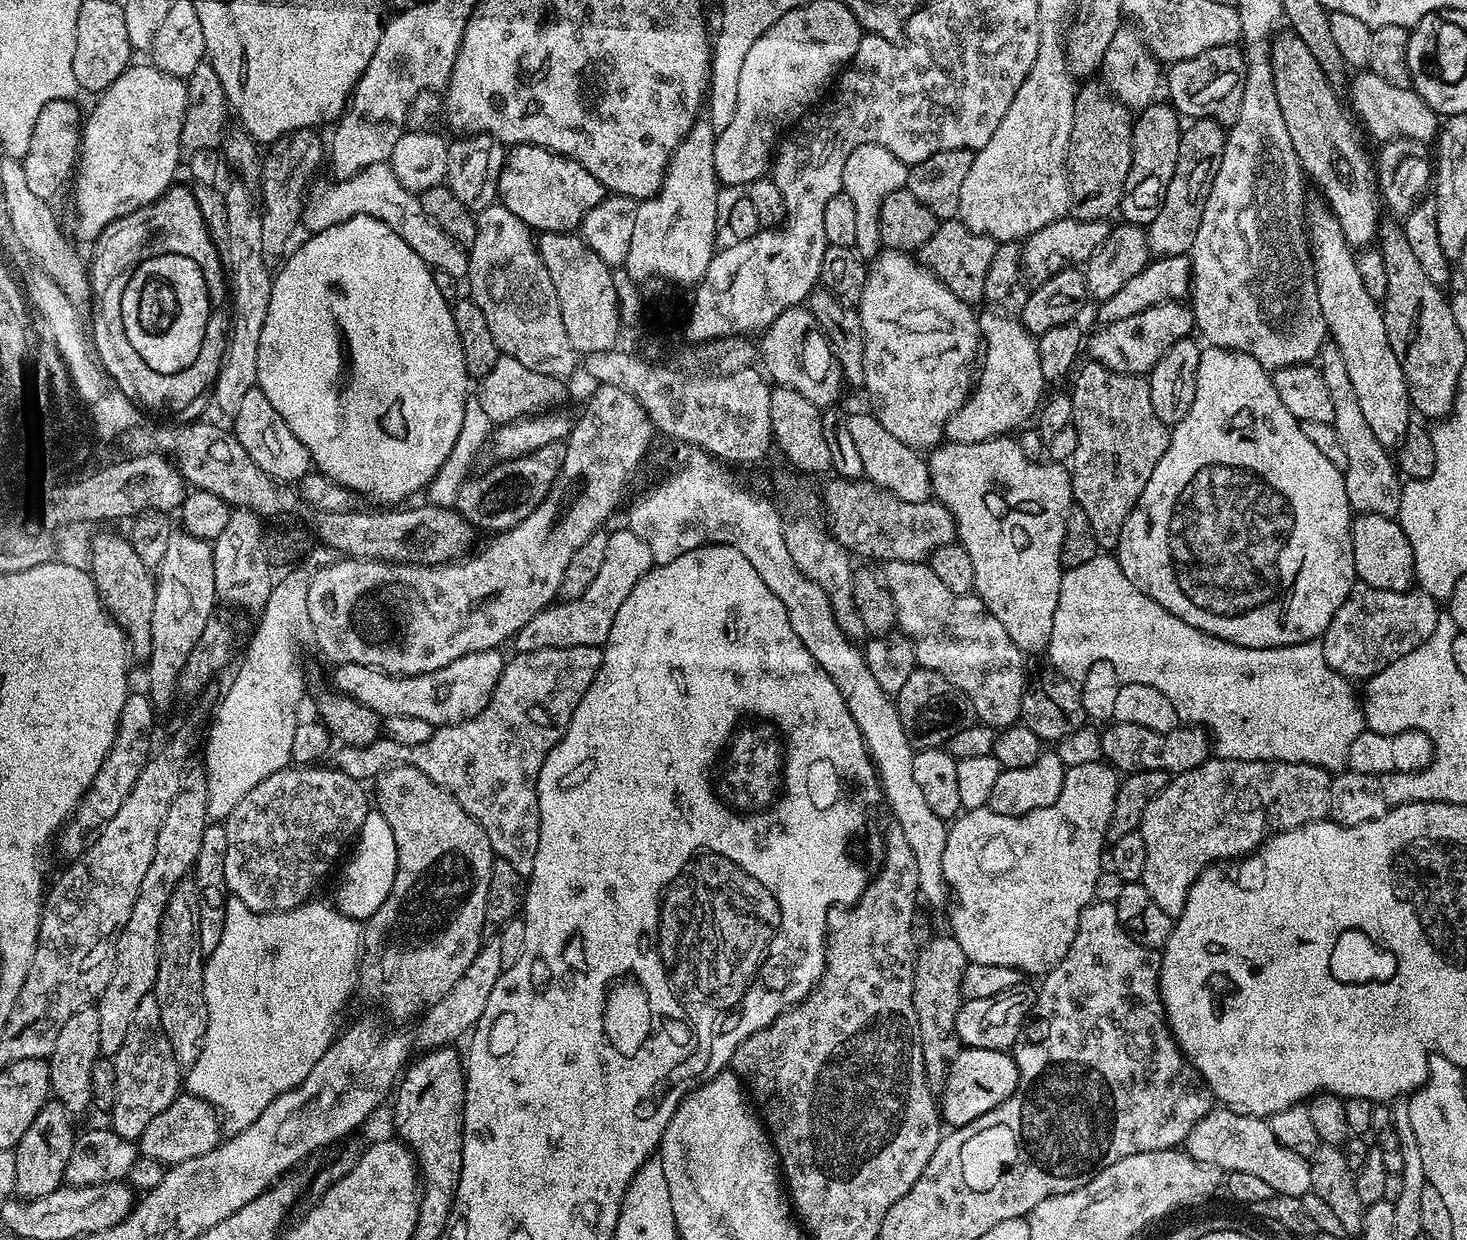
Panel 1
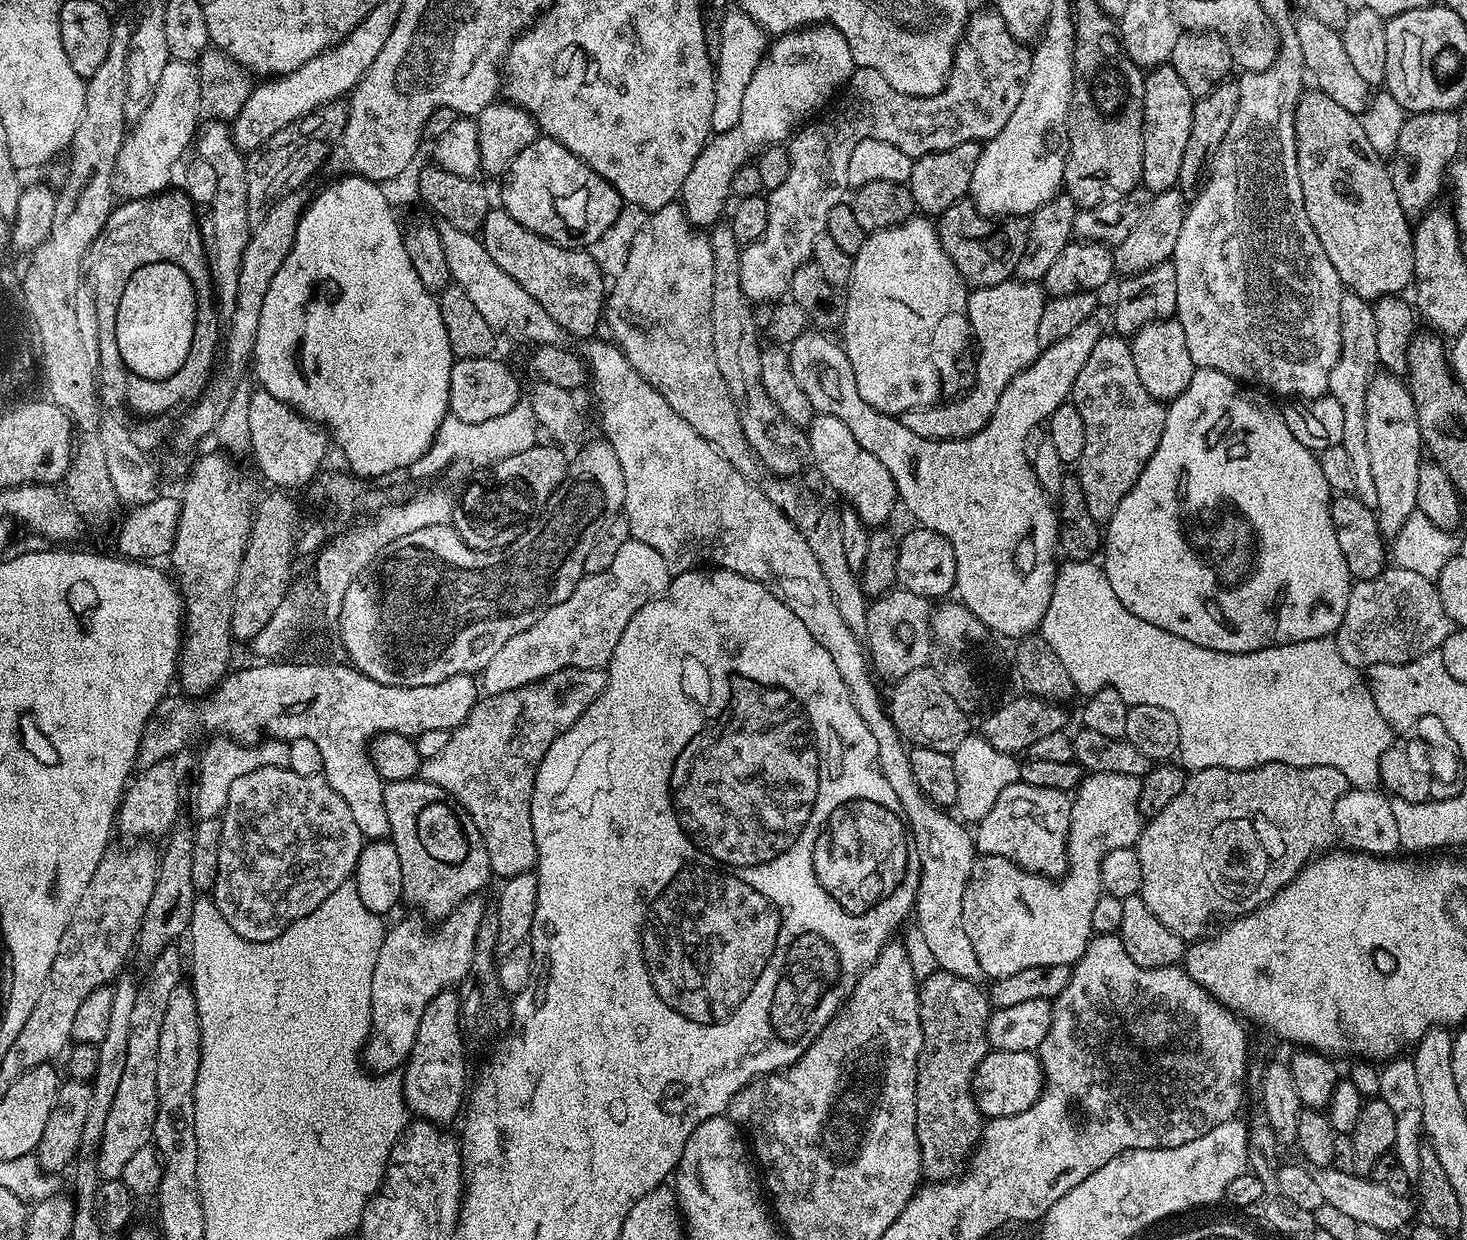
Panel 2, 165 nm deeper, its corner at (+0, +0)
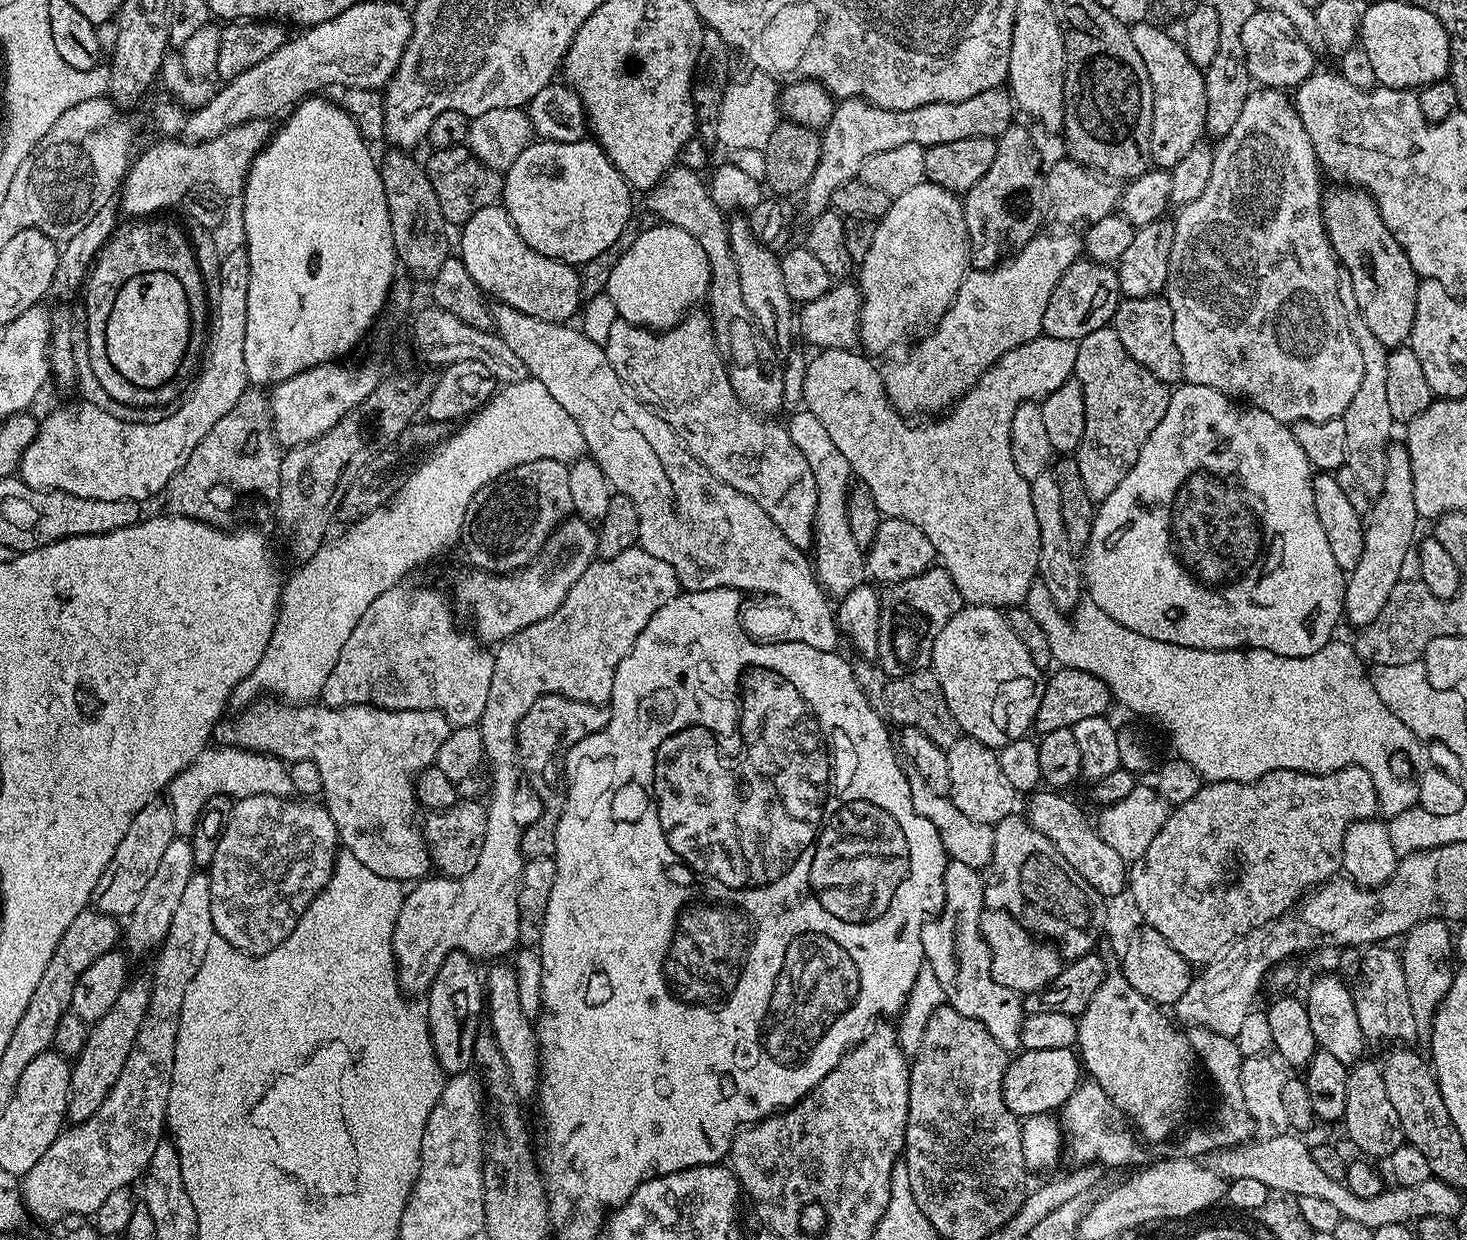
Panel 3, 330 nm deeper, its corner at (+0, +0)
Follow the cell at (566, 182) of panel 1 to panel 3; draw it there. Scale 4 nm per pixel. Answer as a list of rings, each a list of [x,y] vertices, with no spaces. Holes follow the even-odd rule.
[[[592,138],[578,142],[537,139],[528,144],[526,150],[518,154],[518,158],[514,158],[503,177],[502,207],[508,212],[518,234],[522,234],[522,242],[538,250],[538,254],[560,260],[563,264],[587,266],[599,261],[599,256],[623,234],[624,227],[628,224],[628,215],[632,212],[633,193],[630,185],[610,162],[604,149]]]

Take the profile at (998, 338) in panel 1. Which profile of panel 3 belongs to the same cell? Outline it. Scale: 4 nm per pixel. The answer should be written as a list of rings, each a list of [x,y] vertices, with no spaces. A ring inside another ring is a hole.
[[[1037,234],[1021,252],[999,263],[994,268],[972,270],[964,277],[952,305],[940,317],[932,336],[924,336],[901,360],[880,368],[880,377],[892,407],[905,418],[916,418],[919,412],[940,414],[951,409],[956,401],[976,385],[978,378],[1010,350],[1030,342],[1044,331],[1042,314],[1046,314],[1046,302],[1054,294],[1054,286],[1066,274],[1071,264],[1081,259],[1082,240],[1077,236],[1044,236]]]

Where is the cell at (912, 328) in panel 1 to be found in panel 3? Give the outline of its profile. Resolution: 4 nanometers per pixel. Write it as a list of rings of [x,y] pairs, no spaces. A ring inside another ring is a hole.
[[[927,182],[914,186],[911,190],[906,190],[906,194],[895,197],[890,206],[890,210],[886,210],[886,214],[878,221],[874,230],[874,242],[870,245],[870,250],[866,254],[864,260],[859,261],[858,272],[860,268],[860,280],[858,279],[858,287],[860,289],[860,342],[859,347],[865,353],[884,352],[891,344],[896,344],[899,340],[904,340],[911,334],[915,328],[923,326],[927,320],[931,322],[939,321],[944,315],[944,311],[948,309],[954,302],[954,298],[958,294],[960,284],[964,281],[964,277],[970,268],[968,258],[968,231],[966,230],[966,222],[964,221],[964,205],[961,197],[957,193],[946,190],[937,184],[929,184]]]

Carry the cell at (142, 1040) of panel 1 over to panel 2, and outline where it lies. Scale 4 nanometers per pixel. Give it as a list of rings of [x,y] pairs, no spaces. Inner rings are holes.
[[[169,946],[147,965],[148,973],[138,984],[138,999],[134,1002],[134,1014],[130,1017],[130,1042],[126,1042],[126,1071],[122,1073],[122,1083],[118,1085],[118,1094],[114,1094],[114,1106],[106,1114],[106,1130],[102,1130],[102,1142],[98,1153],[99,1174],[105,1181],[120,1178],[126,1162],[138,1154],[138,1150],[149,1147],[152,1127],[158,1110],[158,1038],[162,1035],[162,1018],[166,1018],[166,1006],[170,1003],[170,994],[174,994],[176,985],[181,983],[180,952],[176,946]]]

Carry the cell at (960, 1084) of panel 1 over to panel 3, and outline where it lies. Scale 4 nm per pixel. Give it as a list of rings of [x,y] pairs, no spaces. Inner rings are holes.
[[[1072,1048],[1021,1051],[1008,1061],[1008,1069],[1002,1082],[1002,1098],[1018,1117],[1042,1116],[1063,1109],[1081,1083],[1082,1061]]]

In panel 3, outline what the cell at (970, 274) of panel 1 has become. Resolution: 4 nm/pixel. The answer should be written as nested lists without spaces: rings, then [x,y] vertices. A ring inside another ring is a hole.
[[[1013,122],[996,140],[996,157],[986,170],[983,178],[968,192],[963,193],[964,221],[968,231],[968,258],[973,269],[994,268],[997,264],[1021,252],[1041,231],[1040,223],[1046,220],[1046,197],[1044,195],[1045,173],[1040,172],[1040,152],[1032,136],[1020,125]]]

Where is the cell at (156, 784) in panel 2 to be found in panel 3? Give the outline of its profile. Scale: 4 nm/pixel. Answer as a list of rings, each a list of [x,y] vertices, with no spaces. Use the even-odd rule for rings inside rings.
[[[153,802],[138,810],[134,822],[130,822],[130,830],[126,830],[122,842],[118,842],[114,858],[110,858],[102,878],[98,878],[98,886],[92,891],[95,911],[117,918],[131,916],[134,906],[138,906],[138,898],[142,898],[142,890],[146,890],[146,882],[150,882],[154,870],[158,870],[158,862],[166,846],[170,846],[174,839],[177,839],[177,834],[169,804]]]

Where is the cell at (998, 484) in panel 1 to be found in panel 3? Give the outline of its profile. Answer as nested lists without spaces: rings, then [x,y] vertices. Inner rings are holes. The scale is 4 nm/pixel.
[[[1043,334],[1035,336],[1030,342],[1002,354],[1002,358],[998,358],[998,362],[994,362],[994,366],[990,366],[990,370],[986,370],[986,374],[982,374],[982,378],[978,378],[976,385],[963,398],[956,401],[947,414],[941,415],[939,418],[925,419],[928,420],[925,424],[909,422],[892,407],[880,377],[880,368],[877,365],[872,365],[868,361],[871,359],[867,355],[851,348],[826,348],[817,351],[816,357],[807,361],[804,370],[803,407],[812,412],[814,418],[818,418],[818,422],[822,422],[822,426],[826,426],[826,434],[830,434],[830,440],[834,442],[834,446],[838,446],[842,458],[846,458],[846,462],[852,468],[853,477],[859,483],[865,484],[870,490],[870,494],[874,494],[874,502],[878,506],[881,517],[914,522],[914,526],[918,526],[918,530],[922,530],[922,534],[926,534],[926,538],[930,538],[930,546],[934,546],[936,551],[936,560],[948,571],[950,578],[954,578],[954,586],[958,586],[960,597],[969,605],[981,604],[987,608],[1001,610],[1023,605],[1030,586],[1038,579],[1040,567],[1038,518],[1034,515],[1034,502],[1030,502],[1030,481],[1018,472],[1014,464],[1014,457],[1011,453],[1011,420],[1014,418],[1015,410],[1024,401],[1039,401],[1041,398],[1049,396],[1054,390],[1058,390],[1058,386],[1062,386],[1062,382],[1073,379],[1074,362],[1078,358],[1076,346],[1077,341],[1075,340],[1050,338]]]

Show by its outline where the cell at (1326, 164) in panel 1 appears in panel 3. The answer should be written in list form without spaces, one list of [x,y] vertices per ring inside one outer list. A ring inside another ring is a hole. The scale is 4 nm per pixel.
[[[1336,186],[1332,193],[1323,197],[1324,225],[1328,241],[1336,259],[1343,271],[1350,274],[1354,298],[1358,302],[1360,317],[1370,326],[1374,338],[1382,342],[1386,349],[1398,348],[1409,343],[1412,327],[1414,326],[1414,306],[1416,305],[1416,286],[1418,277],[1416,271],[1410,266],[1410,258],[1402,250],[1402,246],[1390,234],[1384,224],[1382,214],[1378,210],[1376,201],[1368,195],[1367,191],[1357,190],[1352,186]]]

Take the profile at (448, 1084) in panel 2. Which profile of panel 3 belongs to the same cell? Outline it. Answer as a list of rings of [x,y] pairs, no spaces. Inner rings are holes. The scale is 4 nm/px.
[[[451,952],[446,962],[438,966],[438,974],[434,974],[434,982],[426,993],[428,1033],[445,1074],[467,1072],[473,1067],[474,1042],[486,1012],[484,981],[481,973],[476,973],[475,966],[473,957],[464,952]]]

